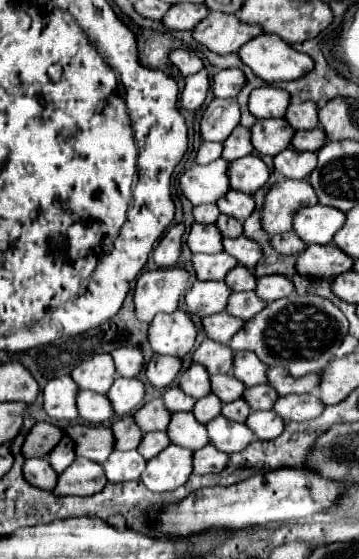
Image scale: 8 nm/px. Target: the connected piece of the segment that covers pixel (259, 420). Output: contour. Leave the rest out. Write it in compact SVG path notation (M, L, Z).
M273 409L271 411L251 411L247 425L253 429L253 433L259 439L275 439L285 429L285 421L277 413L273 413Z

